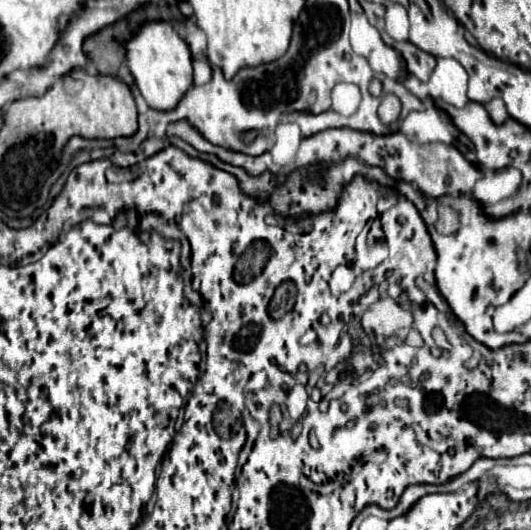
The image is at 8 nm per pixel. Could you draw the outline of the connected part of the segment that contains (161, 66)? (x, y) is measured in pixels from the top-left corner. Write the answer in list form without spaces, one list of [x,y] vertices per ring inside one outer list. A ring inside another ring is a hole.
[[[149,23],[149,27],[141,27],[141,31],[137,31],[137,35],[133,35],[133,39],[129,39],[127,67],[133,73],[135,83],[137,83],[139,91],[141,91],[141,95],[145,97],[145,101],[149,103],[149,107],[157,109],[157,111],[175,109],[179,99],[193,85],[193,65],[191,65],[189,45],[179,37],[179,33],[175,31],[175,27],[171,23]]]

